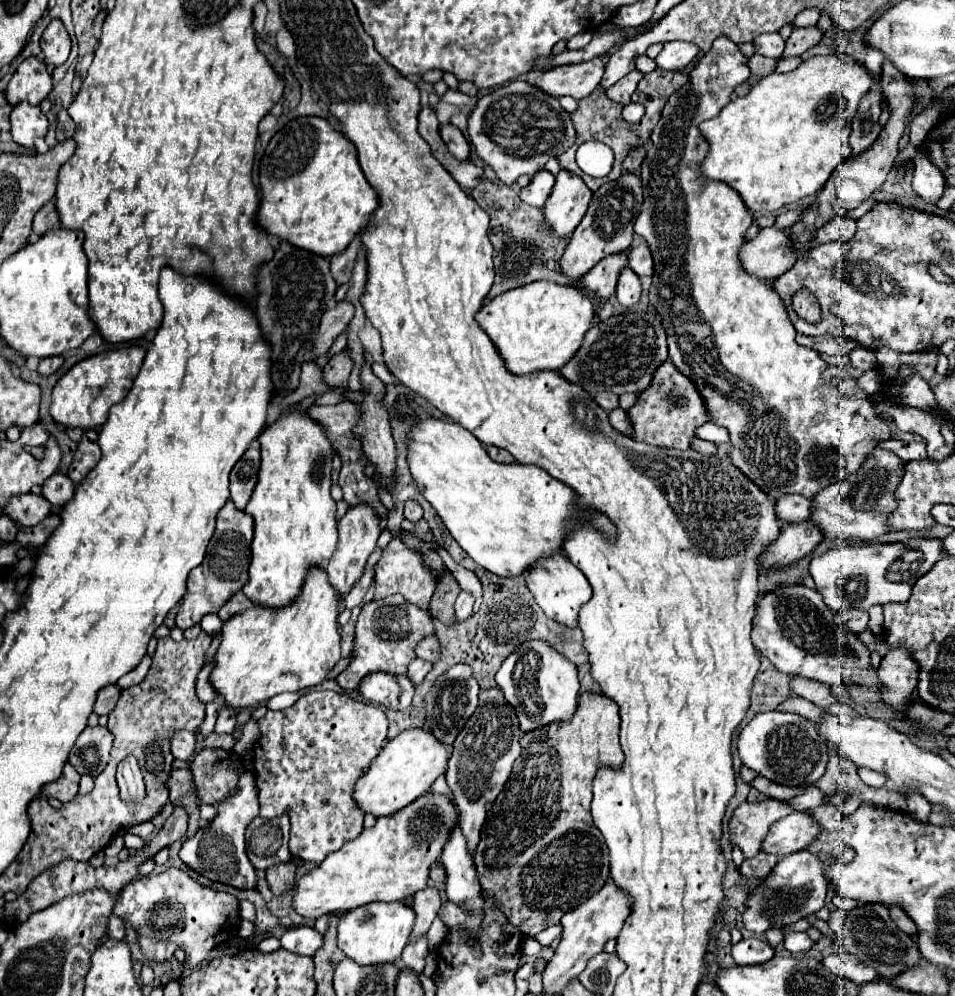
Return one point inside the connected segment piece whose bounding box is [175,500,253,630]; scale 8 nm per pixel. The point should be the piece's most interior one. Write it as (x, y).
(224, 571)

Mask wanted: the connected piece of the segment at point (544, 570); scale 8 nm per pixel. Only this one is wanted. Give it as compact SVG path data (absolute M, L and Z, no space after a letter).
M557 556L557 560L545 560L545 564L539 564L537 568L533 568L533 572L527 572L525 578L527 578L529 590L537 598L537 604L551 620L567 628L579 626L579 610L583 604L589 602L593 592L591 592L589 580L577 566L573 566L565 556Z

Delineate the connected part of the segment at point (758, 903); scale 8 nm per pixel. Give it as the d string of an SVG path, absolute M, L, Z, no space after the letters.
M799 850L781 858L781 862L777 862L777 866L765 878L765 884L761 884L761 888L757 888L757 892L747 898L747 912L743 914L745 928L751 932L765 932L771 926L783 928L823 908L829 886L829 876L825 874L825 870L827 868L821 858L809 850Z

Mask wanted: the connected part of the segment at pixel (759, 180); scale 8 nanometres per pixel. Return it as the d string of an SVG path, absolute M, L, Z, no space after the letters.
M839 54L813 56L793 72L775 72L767 78L761 78L747 96L735 98L719 112L719 116L699 124L701 132L711 144L711 150L701 168L703 174L707 178L731 184L731 188L739 192L751 212L775 212L791 202L817 194L835 168L851 156L849 126L861 98L869 94L873 82L875 80L865 70L865 66L853 58L841 58Z

